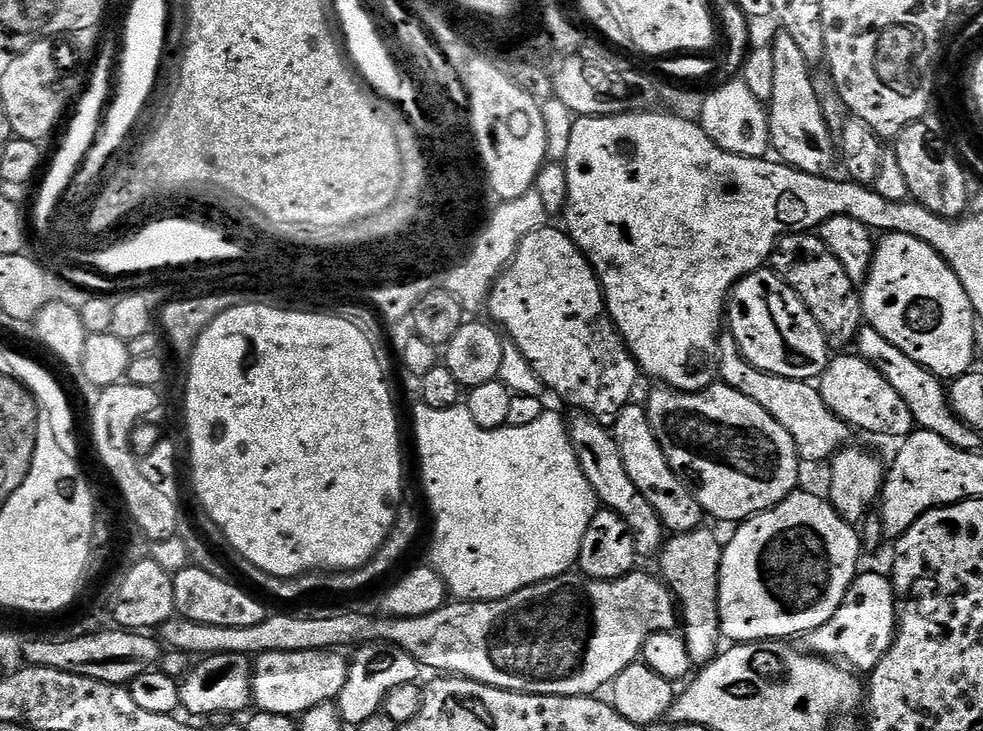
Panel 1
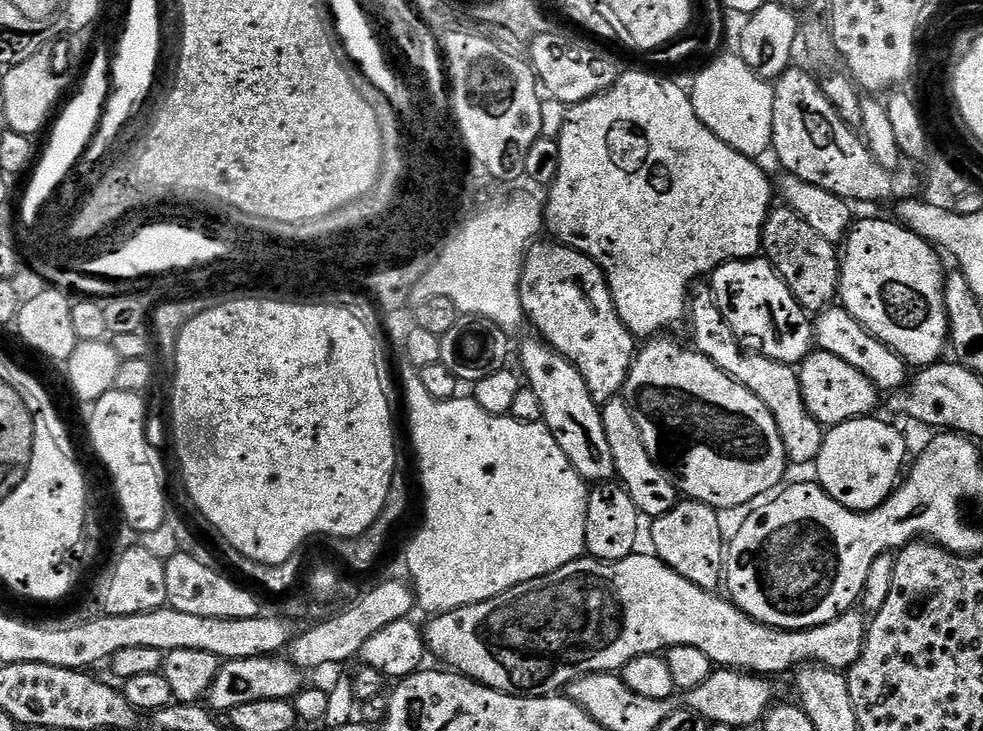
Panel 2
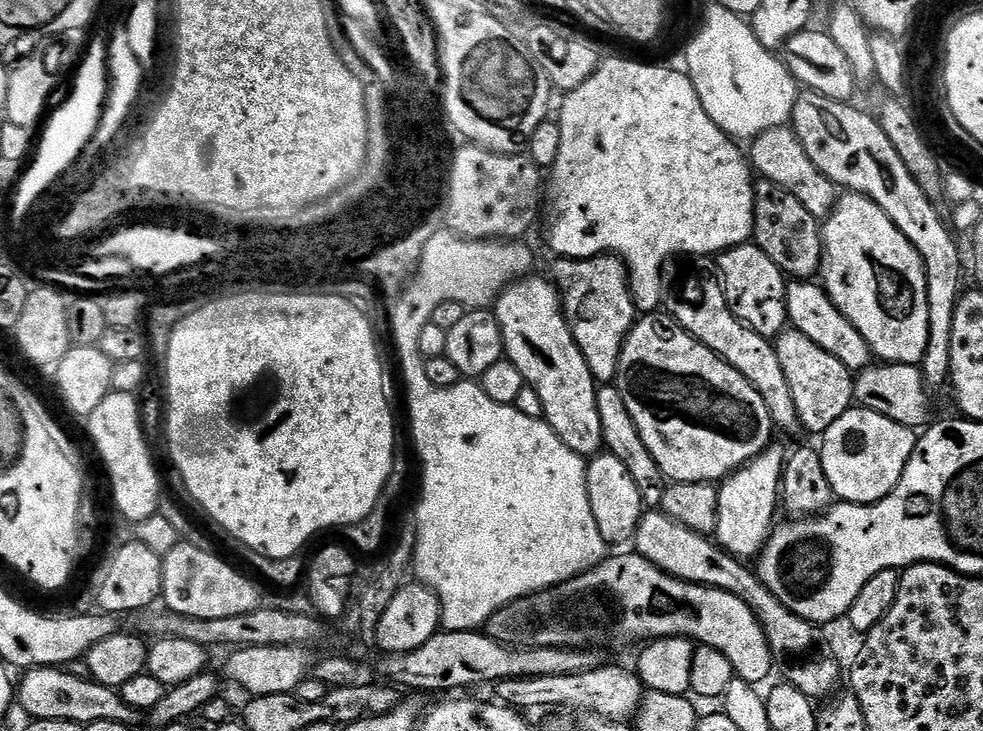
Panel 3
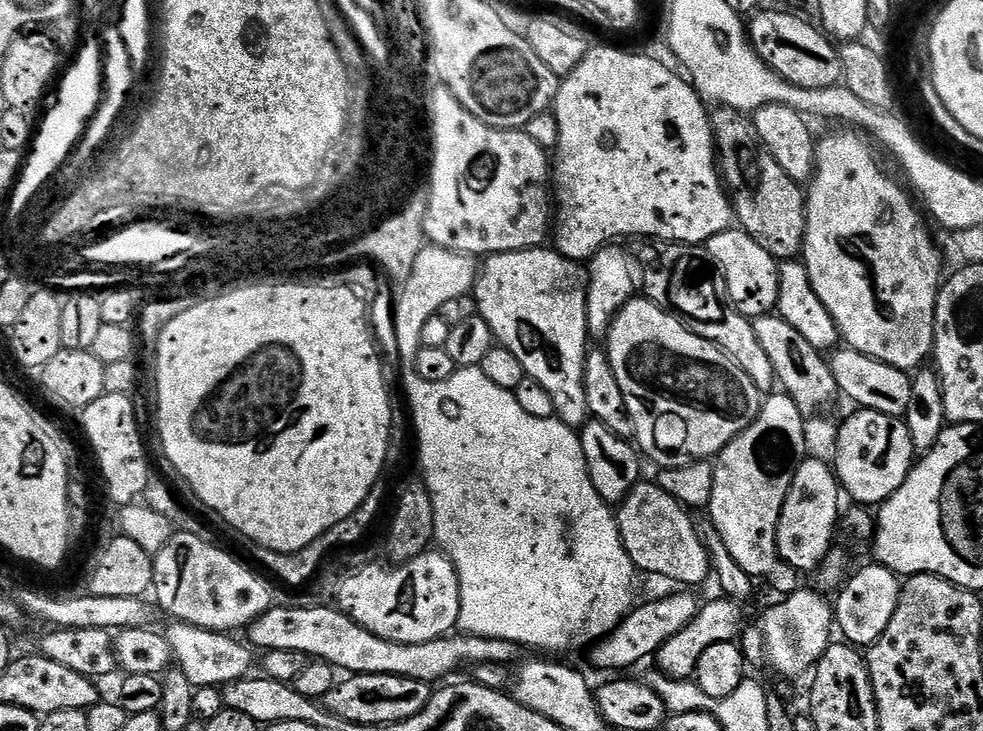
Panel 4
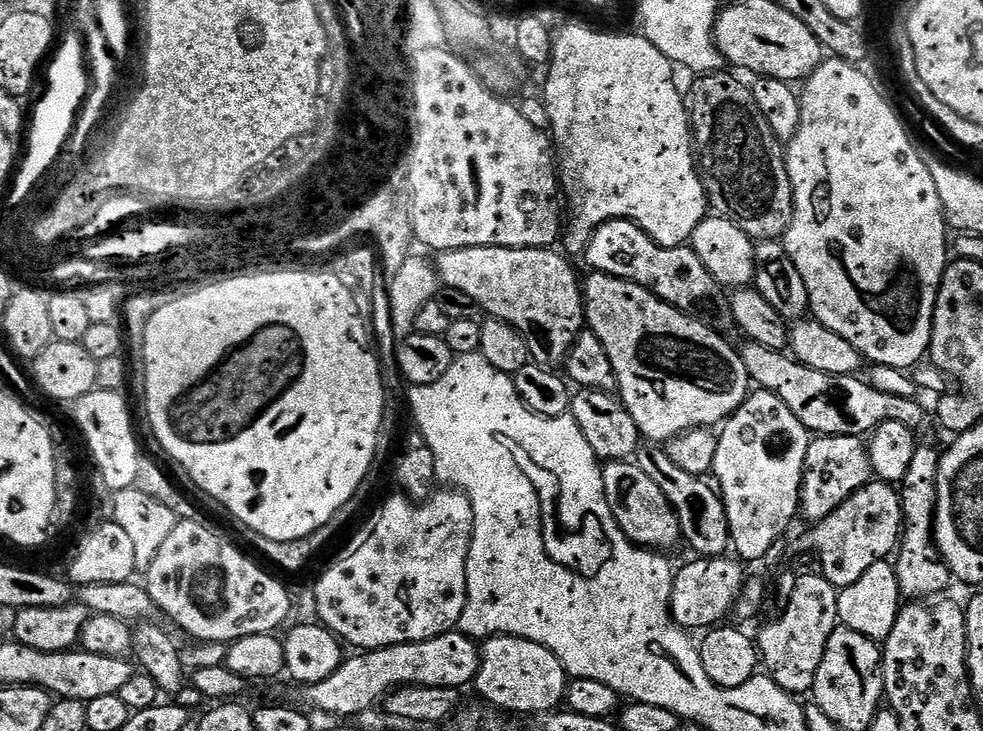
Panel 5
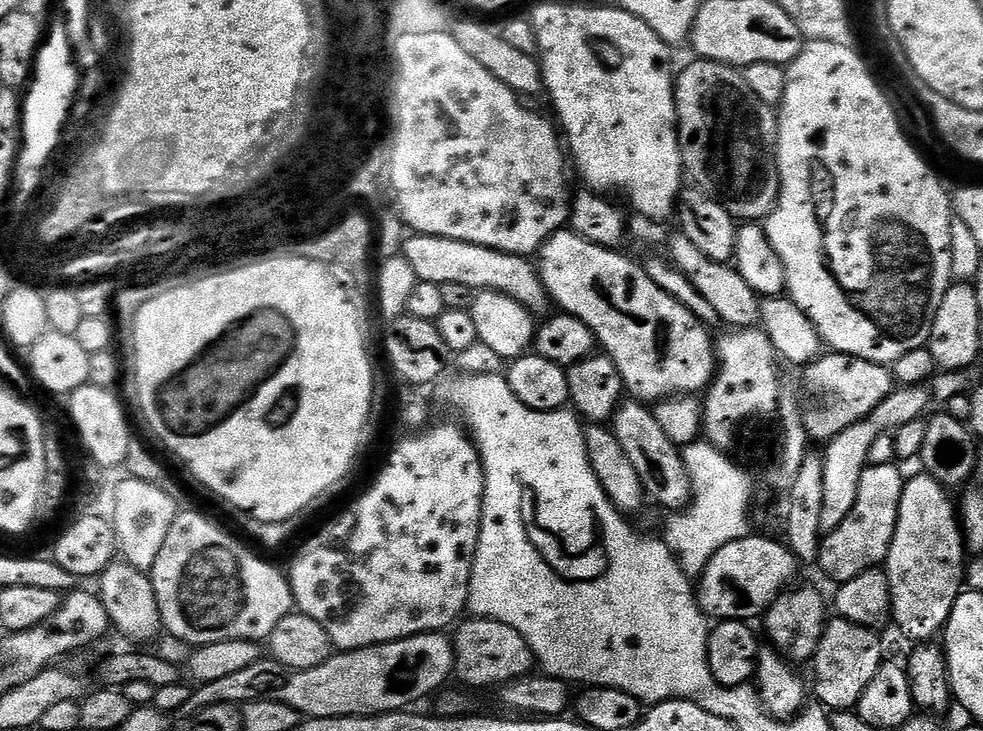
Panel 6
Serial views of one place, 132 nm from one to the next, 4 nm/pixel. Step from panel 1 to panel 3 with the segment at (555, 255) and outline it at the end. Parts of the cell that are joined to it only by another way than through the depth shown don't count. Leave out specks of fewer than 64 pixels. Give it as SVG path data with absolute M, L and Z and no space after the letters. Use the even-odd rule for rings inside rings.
M615 254L557 260L560 261L553 266L550 276L560 293L574 342L578 342L597 385L611 385L616 379L624 340L638 319L632 289L628 286L628 269Z

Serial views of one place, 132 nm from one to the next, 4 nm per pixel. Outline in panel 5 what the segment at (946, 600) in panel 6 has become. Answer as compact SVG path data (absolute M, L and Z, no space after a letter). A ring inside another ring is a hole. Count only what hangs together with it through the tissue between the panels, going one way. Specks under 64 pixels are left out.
M924 442L917 443L914 450L914 458L910 458L910 470L906 470L902 483L899 485L900 505L904 507L904 527L898 545L898 551L894 556L894 565L897 574L898 586L901 597L912 602L924 602L929 598L939 597L948 588L948 583L953 583L954 577L940 559L936 550L934 539L934 521L936 518L936 479L938 478L938 466L942 452L938 447L931 448Z

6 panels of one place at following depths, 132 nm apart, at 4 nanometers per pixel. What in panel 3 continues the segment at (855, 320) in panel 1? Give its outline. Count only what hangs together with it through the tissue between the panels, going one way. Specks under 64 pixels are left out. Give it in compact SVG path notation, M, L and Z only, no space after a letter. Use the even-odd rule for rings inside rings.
M760 178L755 181L754 242L778 266L785 277L796 282L808 282L819 273L824 262L822 224L790 194L774 182ZM813 275L813 276L812 276Z

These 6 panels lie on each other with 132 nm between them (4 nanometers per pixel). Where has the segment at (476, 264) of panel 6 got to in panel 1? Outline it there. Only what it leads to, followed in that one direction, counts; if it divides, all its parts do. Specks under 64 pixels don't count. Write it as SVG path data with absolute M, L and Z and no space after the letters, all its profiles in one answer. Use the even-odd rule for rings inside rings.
M576 414L568 424L568 437L580 460L590 486L596 491L596 499L607 511L617 512L626 522L630 534L636 543L636 551L641 557L659 557L666 543L666 529L658 518L654 506L642 498L642 490L630 482L630 474L626 474L626 462L622 462L620 448L616 445L615 435L605 425L599 424L587 414Z

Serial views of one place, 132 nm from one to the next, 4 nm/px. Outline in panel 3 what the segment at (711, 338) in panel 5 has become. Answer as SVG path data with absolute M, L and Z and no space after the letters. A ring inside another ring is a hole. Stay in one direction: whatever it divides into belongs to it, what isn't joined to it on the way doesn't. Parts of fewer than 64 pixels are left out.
M663 311L641 315L633 324L622 346L614 386L626 402L626 410L630 410L630 418L634 418L638 434L642 434L642 442L646 442L646 450L654 454L654 462L658 462L669 481L723 482L773 443L774 425L758 390L754 390L734 366L695 340Z

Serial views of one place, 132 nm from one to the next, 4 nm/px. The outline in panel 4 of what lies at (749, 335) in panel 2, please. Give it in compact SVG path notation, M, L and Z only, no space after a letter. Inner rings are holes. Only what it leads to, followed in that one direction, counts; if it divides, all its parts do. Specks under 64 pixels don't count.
M733 226L722 234L714 234L714 238L708 240L706 247L709 256L720 269L722 278L726 282L726 299L732 307L749 318L767 316L777 311L780 264L773 256L766 254L766 250L762 250L762 246L758 246L758 242L754 242L754 238L750 238L750 234L746 234L744 229L739 226Z

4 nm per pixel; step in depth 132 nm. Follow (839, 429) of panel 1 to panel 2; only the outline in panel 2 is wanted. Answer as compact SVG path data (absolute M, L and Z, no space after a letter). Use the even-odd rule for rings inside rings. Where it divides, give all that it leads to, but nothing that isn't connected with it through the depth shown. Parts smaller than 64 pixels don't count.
M704 290L691 297L690 320L691 316L695 351L710 358L710 362L714 362L718 370L734 378L734 382L746 386L746 390L750 390L750 394L754 394L754 398L758 398L758 402L762 402L762 406L770 410L778 426L778 434L782 434L782 446L786 446L786 454L793 465L811 465L822 450L826 432L806 406L799 371L793 365L779 364L770 358L745 350L740 345L740 339L734 334L734 330L730 330L726 318L722 318L722 310L718 310L711 291Z

